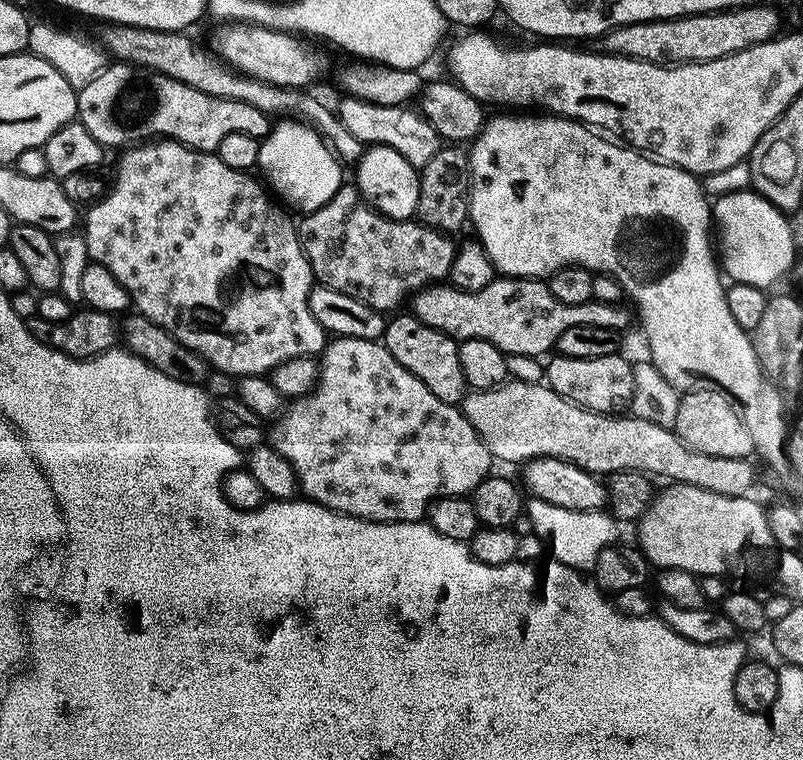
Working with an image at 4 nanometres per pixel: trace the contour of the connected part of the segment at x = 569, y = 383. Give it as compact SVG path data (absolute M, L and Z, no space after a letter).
M617 354L610 358L566 358L557 355L556 360L549 359L546 364L546 384L559 396L571 404L577 404L588 412L599 416L623 417L634 402L633 361L623 360Z

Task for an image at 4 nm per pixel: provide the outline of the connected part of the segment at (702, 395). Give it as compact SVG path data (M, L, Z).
M707 386L688 390L680 397L678 422L674 429L680 441L698 454L710 454L710 458L734 458L748 460L755 453L754 438L746 430L746 422L736 413L732 399L725 392Z

